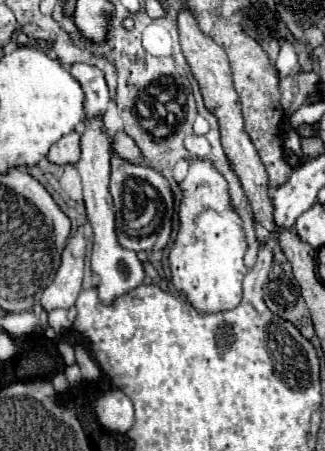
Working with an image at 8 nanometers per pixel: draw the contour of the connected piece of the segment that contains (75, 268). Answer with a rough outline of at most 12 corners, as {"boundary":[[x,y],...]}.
{"boundary":[[68,240],[54,282],[42,292],[46,312],[72,308],[82,290],[86,240]]}

